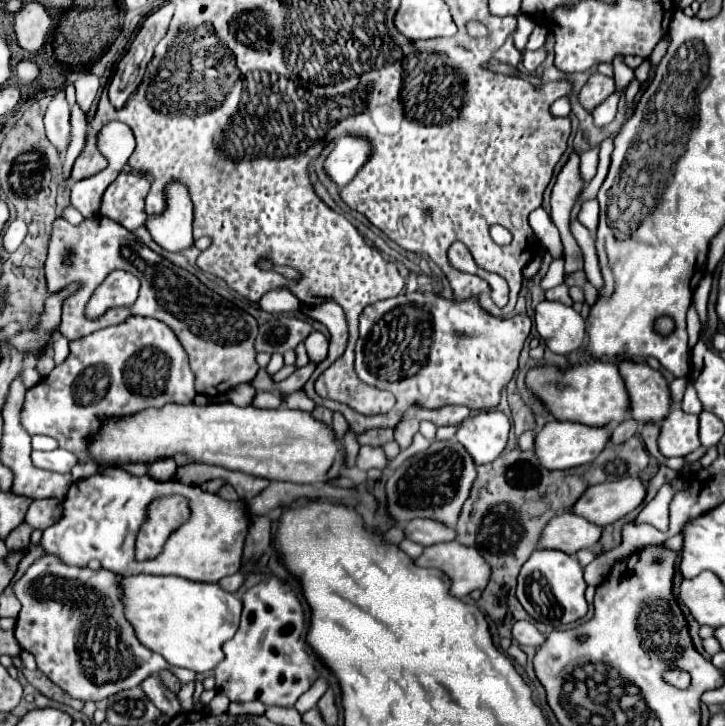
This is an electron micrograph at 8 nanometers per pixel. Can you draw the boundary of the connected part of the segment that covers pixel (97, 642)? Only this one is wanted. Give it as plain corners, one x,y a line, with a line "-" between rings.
45,554
37,558
27,568
27,572
13,584
13,594
21,602
21,612
15,626
15,638
19,646
35,656
37,668
53,684
57,684
61,690
65,690
69,696
77,700
99,702
103,698
109,698
111,694
117,694
119,690
139,686
147,676
157,674
163,668
173,670
183,684
195,680
197,676
197,672
193,670
169,666
163,660
163,656
147,650
135,638
131,624
123,616
123,604
119,600
119,576
105,568
91,570
91,568
67,566
65,562
61,562
61,558

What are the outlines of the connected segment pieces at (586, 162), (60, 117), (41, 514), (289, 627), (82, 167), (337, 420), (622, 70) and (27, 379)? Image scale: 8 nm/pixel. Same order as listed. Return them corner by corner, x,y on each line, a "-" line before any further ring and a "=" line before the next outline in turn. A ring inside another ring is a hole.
591,148
585,154
581,154
581,176
587,182
593,180
595,172
597,172
597,162
599,162
597,154
599,154
599,148
=
59,90
53,98
53,102
47,108
45,114
45,130
47,130
47,138
51,144
55,144
59,154
65,154
67,144
69,144
69,132
71,132
71,124
69,124
69,116
71,116
71,108
65,100
63,90
=
45,498
45,500
33,500
25,522
33,528
45,530
47,526
53,526
59,520
59,514
63,514
63,502
57,498
=
267,578
245,592
241,626
237,634
225,642
223,652
225,652
225,658
215,668
215,680
217,680
217,692
225,694
231,702
259,700
265,706
291,708
297,702
297,698
305,694
319,678
319,672
315,668
317,654
307,644
305,608
303,608
301,594
297,594
289,582
283,582
279,578
=
85,146
81,156
75,160
75,166
73,166
73,172
71,172
71,182
93,176
106,166
107,160
95,146
=
335,412
335,414
333,414
333,434
337,434
337,438
343,438
347,430
349,430
347,420
343,418
343,414
=
619,56
619,58
615,58
615,62
613,62
613,68
615,68
615,92
623,92
625,90
625,86
631,82
631,78
635,76
633,74
633,70
631,68
627,68
625,64
623,64
623,56
=
27,364
27,366
25,366
25,372
23,372
23,384
25,384
27,388
31,388
31,386
35,386
39,380
41,380
41,378
39,378
39,372
37,372
35,364

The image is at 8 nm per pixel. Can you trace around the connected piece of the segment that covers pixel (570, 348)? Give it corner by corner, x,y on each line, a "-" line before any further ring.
539,302
535,308
535,326
545,346
555,354
567,356
583,346
585,320
561,302

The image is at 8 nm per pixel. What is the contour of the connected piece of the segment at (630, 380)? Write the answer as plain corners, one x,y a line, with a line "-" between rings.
621,360
619,374
623,374
623,382
631,394
629,416
641,424
661,422
673,406
667,380
661,376
661,372
649,368
647,364

